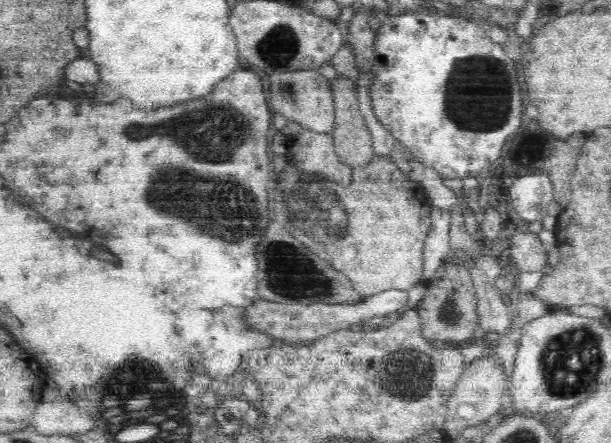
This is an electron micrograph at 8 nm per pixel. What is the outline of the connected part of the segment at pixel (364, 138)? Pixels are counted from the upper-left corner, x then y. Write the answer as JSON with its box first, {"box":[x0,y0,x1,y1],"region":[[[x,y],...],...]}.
{"box":[331,75,374,168],"region":[[[338,75],[331,82],[331,91],[334,97],[335,129],[331,132],[334,139],[335,153],[345,165],[351,168],[365,166],[374,157],[372,135],[366,126],[363,114],[360,113],[357,92],[349,78]]]}

